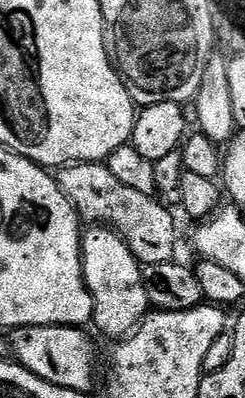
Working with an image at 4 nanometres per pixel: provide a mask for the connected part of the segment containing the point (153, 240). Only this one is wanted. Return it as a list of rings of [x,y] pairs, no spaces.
[[[108,163],[66,164],[56,173],[55,179],[63,194],[77,209],[82,221],[96,222],[118,232],[141,265],[174,259],[173,251],[177,248],[177,224],[172,216],[174,213],[160,199],[139,194],[139,190],[131,190],[131,186],[123,186],[123,182],[111,174]]]

